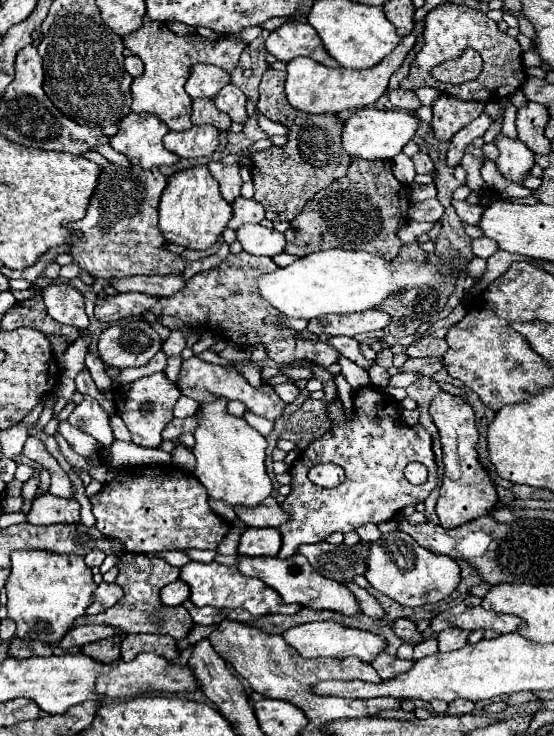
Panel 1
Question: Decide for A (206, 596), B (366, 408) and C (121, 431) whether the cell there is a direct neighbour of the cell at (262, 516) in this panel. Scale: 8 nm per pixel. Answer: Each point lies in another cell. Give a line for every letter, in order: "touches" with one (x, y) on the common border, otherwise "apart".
A: apart
B: touches (287, 513)
C: apart

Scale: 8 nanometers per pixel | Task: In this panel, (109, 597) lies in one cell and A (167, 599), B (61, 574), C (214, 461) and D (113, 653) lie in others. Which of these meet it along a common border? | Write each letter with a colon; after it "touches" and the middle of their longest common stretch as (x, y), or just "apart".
A: apart
B: touches (92, 601)
C: apart
D: apart

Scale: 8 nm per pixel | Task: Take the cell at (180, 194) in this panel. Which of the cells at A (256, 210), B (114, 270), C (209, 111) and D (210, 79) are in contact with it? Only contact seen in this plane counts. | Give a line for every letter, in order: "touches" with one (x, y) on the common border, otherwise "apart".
A: touches (231, 216)
B: touches (158, 213)
C: apart
D: apart

